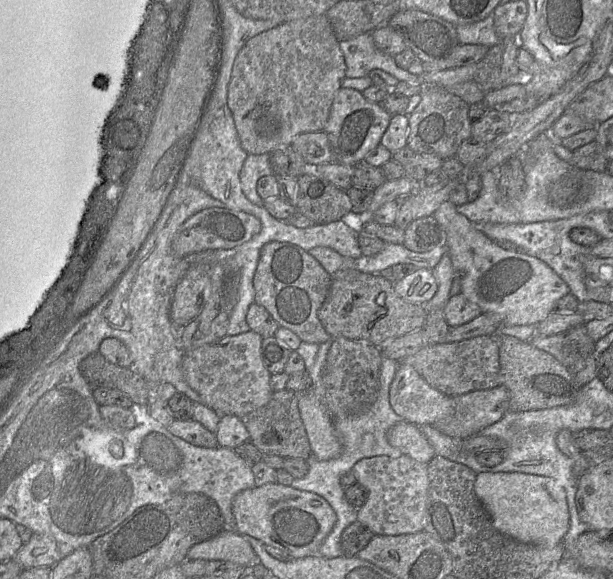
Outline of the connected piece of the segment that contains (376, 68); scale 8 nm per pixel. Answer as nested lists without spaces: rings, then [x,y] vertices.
[[[365,32],[353,39],[339,42],[343,52],[346,78],[360,78],[377,75],[393,88],[399,81],[422,86],[423,74],[414,75],[397,66],[393,56],[380,51],[374,44],[371,32]]]

